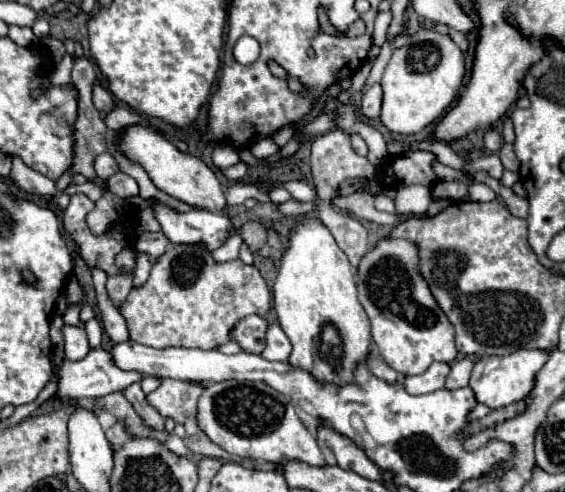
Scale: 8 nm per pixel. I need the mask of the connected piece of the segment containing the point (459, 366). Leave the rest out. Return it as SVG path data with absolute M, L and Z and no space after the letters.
M458 359L450 365L450 375L446 377L446 389L462 389L468 385L470 371L472 371L472 361L470 359Z

